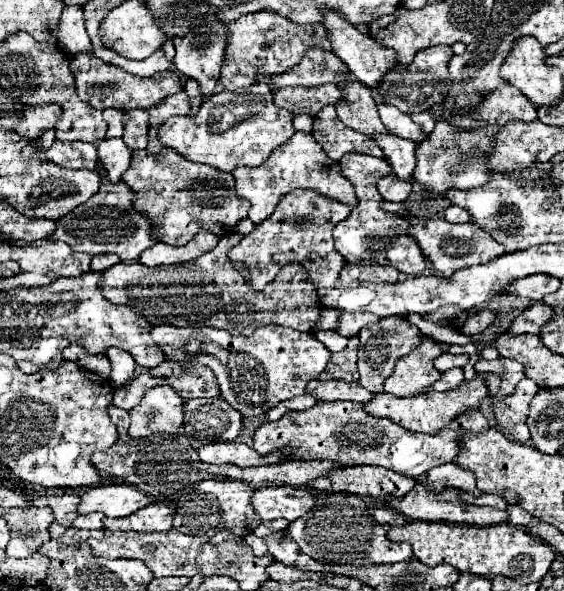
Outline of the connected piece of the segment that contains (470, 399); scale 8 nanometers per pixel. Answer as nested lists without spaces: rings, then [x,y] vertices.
[[[473,379],[473,381],[465,381],[459,391],[445,391],[445,393],[431,391],[425,395],[417,395],[417,397],[393,397],[385,393],[375,393],[371,401],[363,403],[363,409],[373,417],[387,417],[413,433],[435,435],[443,427],[451,425],[459,415],[467,411],[479,411],[483,399],[487,399],[487,387],[483,385],[481,379]]]

